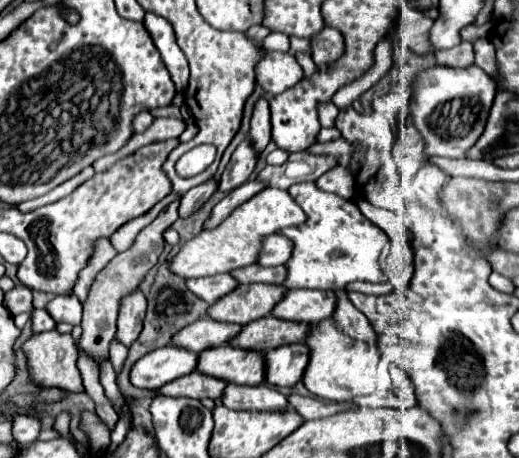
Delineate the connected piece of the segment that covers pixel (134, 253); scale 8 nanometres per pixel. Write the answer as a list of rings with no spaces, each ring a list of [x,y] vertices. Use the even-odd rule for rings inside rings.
[[[173,202],[169,204],[147,228],[143,228],[135,240],[135,244],[121,252],[117,258],[113,258],[109,262],[109,266],[97,276],[91,292],[89,292],[89,298],[83,306],[83,320],[81,320],[81,328],[83,328],[83,334],[81,334],[81,340],[79,340],[79,348],[97,362],[97,366],[101,368],[101,364],[109,358],[109,344],[115,336],[115,322],[117,322],[117,314],[119,314],[119,306],[121,306],[121,300],[129,294],[133,294],[139,284],[145,280],[147,272],[157,264],[159,260],[159,254],[163,252],[163,232],[177,220],[177,206],[179,202]]]

